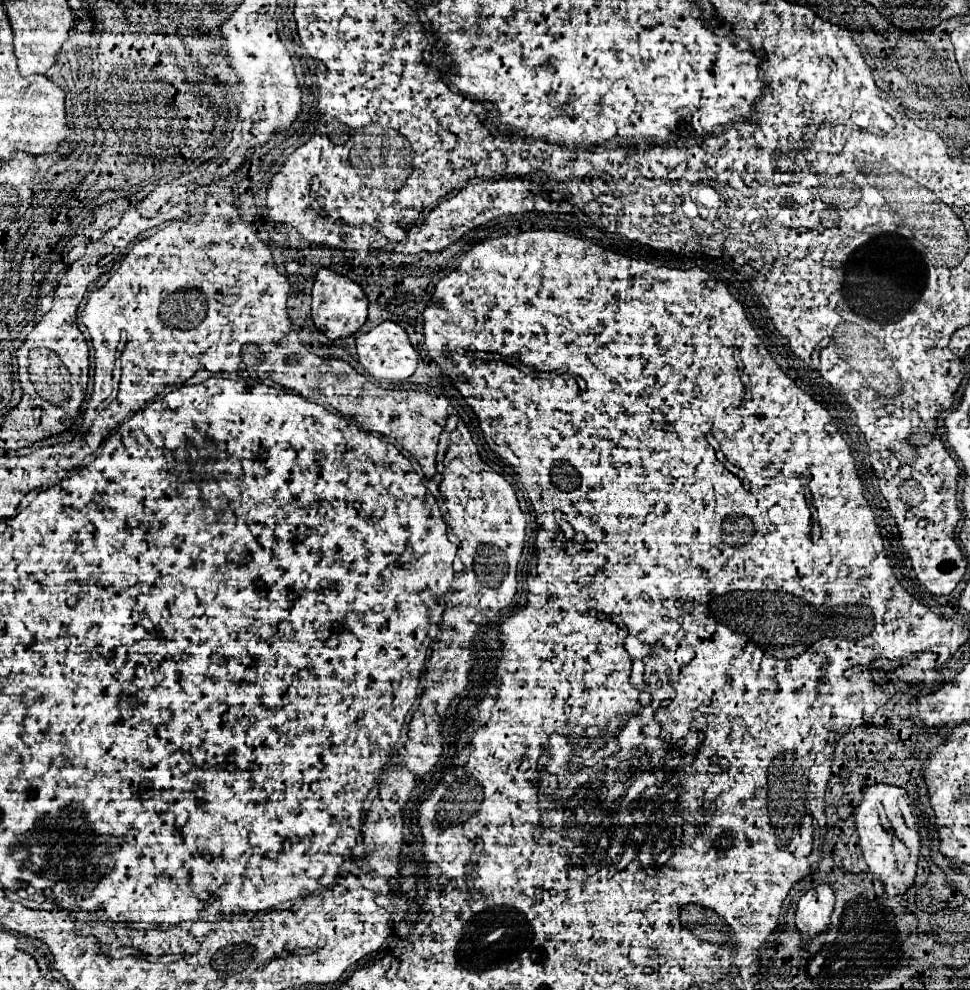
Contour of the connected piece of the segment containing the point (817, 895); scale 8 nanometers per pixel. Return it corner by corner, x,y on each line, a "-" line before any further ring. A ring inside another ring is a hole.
828,883
806,891
796,905
796,927
804,939
826,931
834,909
834,887

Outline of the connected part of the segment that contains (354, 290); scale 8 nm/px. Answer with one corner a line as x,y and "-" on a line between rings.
326,267
318,271
316,281
312,285
312,319
318,331
322,331
330,339
348,337
364,325
366,315
368,315
368,301
358,283

